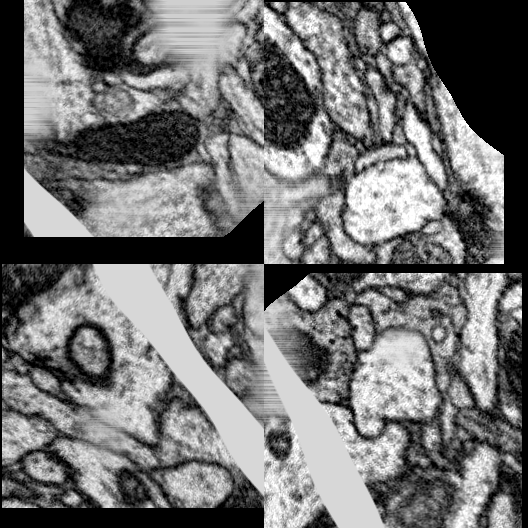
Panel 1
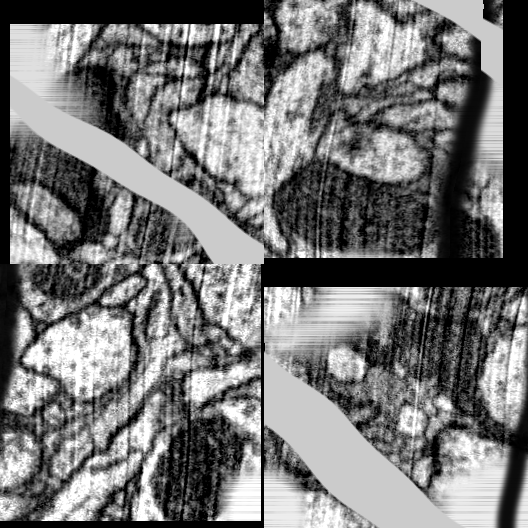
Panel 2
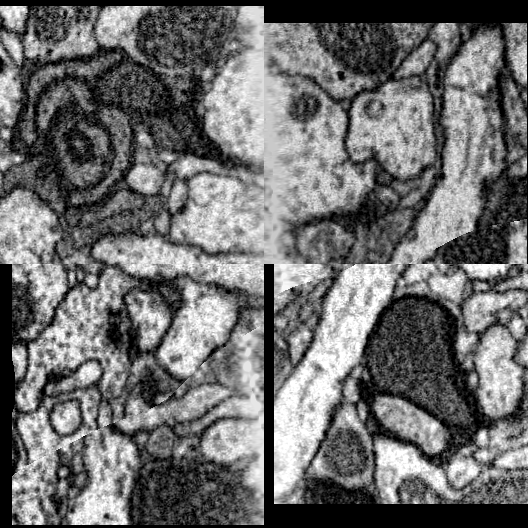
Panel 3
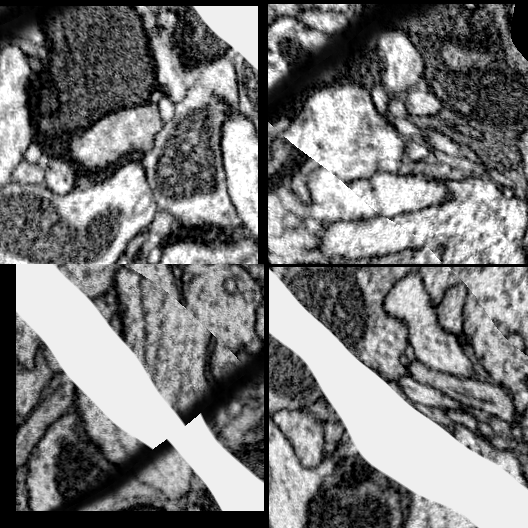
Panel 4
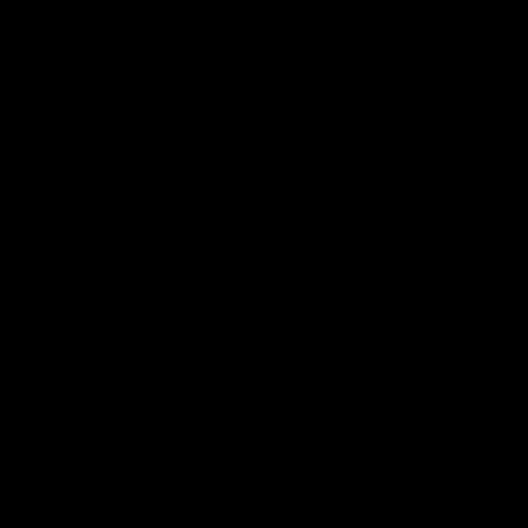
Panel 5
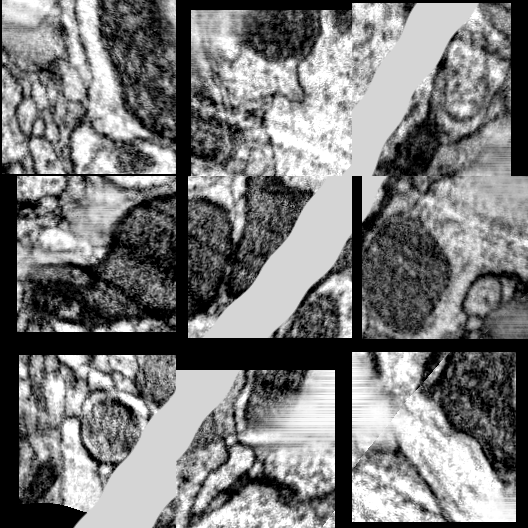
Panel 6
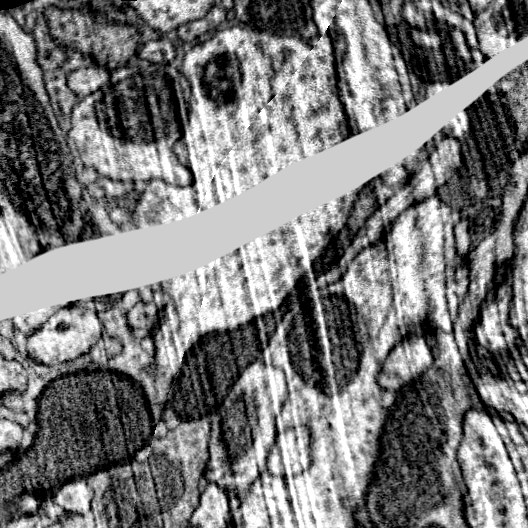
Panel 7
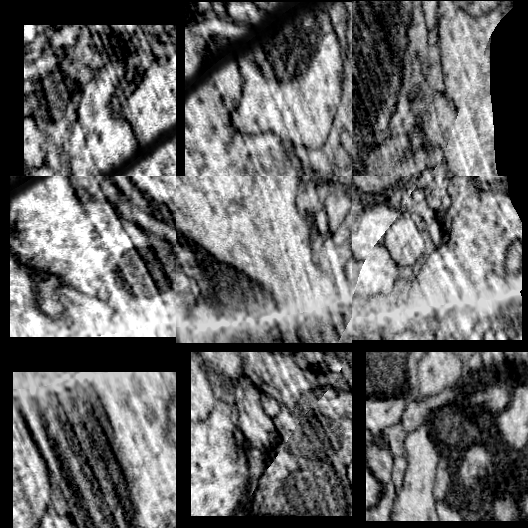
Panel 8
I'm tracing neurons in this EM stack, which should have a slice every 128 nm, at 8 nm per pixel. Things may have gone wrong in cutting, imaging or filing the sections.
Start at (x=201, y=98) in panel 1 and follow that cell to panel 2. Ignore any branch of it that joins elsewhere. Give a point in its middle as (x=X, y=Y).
(x=165, y=227)

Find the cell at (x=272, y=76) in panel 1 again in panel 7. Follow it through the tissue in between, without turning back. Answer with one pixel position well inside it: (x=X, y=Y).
(x=73, y=332)

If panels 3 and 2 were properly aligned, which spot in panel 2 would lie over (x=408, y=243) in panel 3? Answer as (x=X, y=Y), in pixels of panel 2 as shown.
(x=77, y=472)

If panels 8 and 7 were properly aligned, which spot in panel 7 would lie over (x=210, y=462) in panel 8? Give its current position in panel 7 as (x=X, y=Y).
(x=268, y=527)

